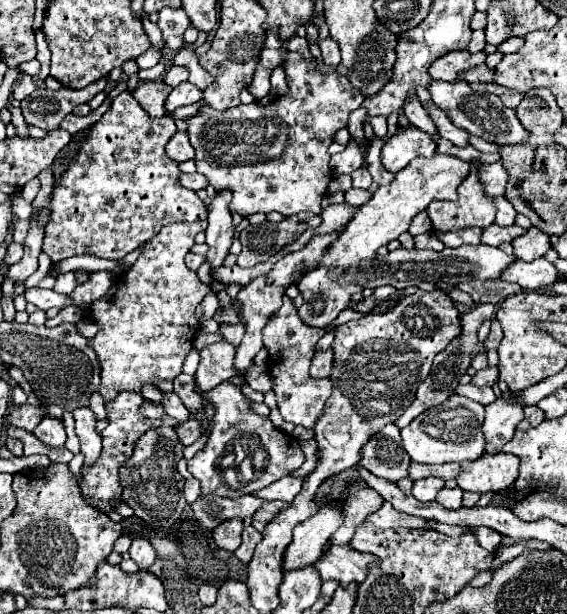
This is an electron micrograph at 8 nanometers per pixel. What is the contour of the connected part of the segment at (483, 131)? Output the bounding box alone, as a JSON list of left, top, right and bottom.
[428,80,530,146]

